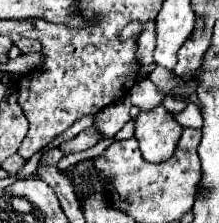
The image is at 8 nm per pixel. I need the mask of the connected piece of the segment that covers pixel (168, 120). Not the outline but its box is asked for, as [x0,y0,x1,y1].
[135,105,183,163]

